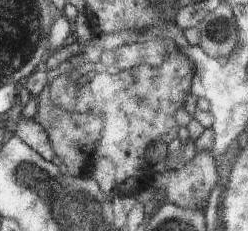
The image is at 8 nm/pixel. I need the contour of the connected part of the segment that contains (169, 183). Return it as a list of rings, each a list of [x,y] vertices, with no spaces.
[[[209,149],[199,151],[181,170],[176,170],[175,173],[169,170],[161,172],[161,175],[157,175],[155,187],[163,191],[167,202],[178,204],[179,206],[191,206],[195,210],[201,210],[205,213],[208,196],[219,179],[216,171],[216,166],[219,162]]]

